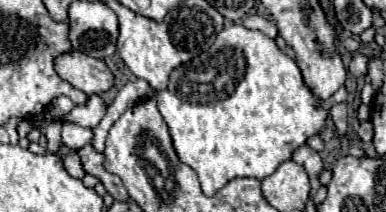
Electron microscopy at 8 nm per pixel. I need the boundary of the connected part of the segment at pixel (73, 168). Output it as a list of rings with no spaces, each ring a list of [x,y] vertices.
[[[78,153],[68,155],[68,157],[64,159],[64,167],[66,167],[66,171],[68,171],[72,177],[82,179],[82,177],[86,175],[86,171],[84,171],[84,167],[82,167],[82,161],[80,161],[80,155],[78,155]]]

